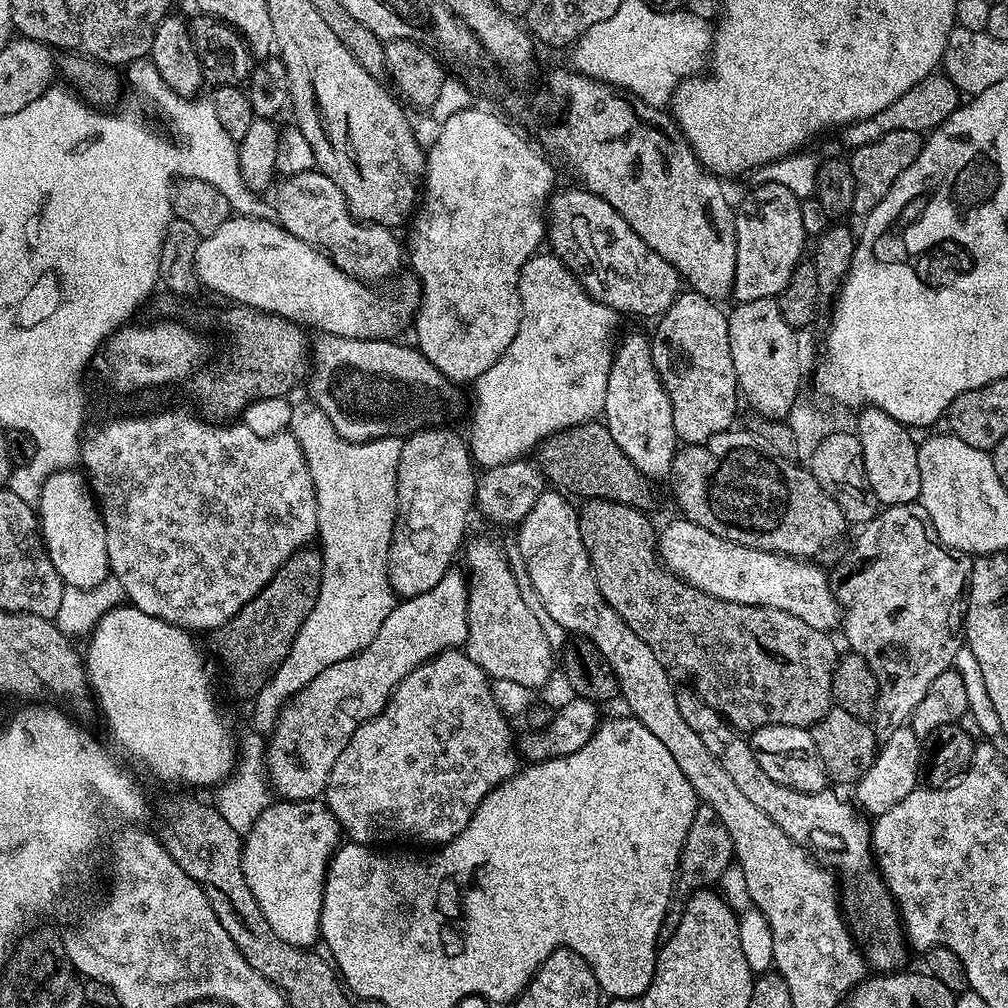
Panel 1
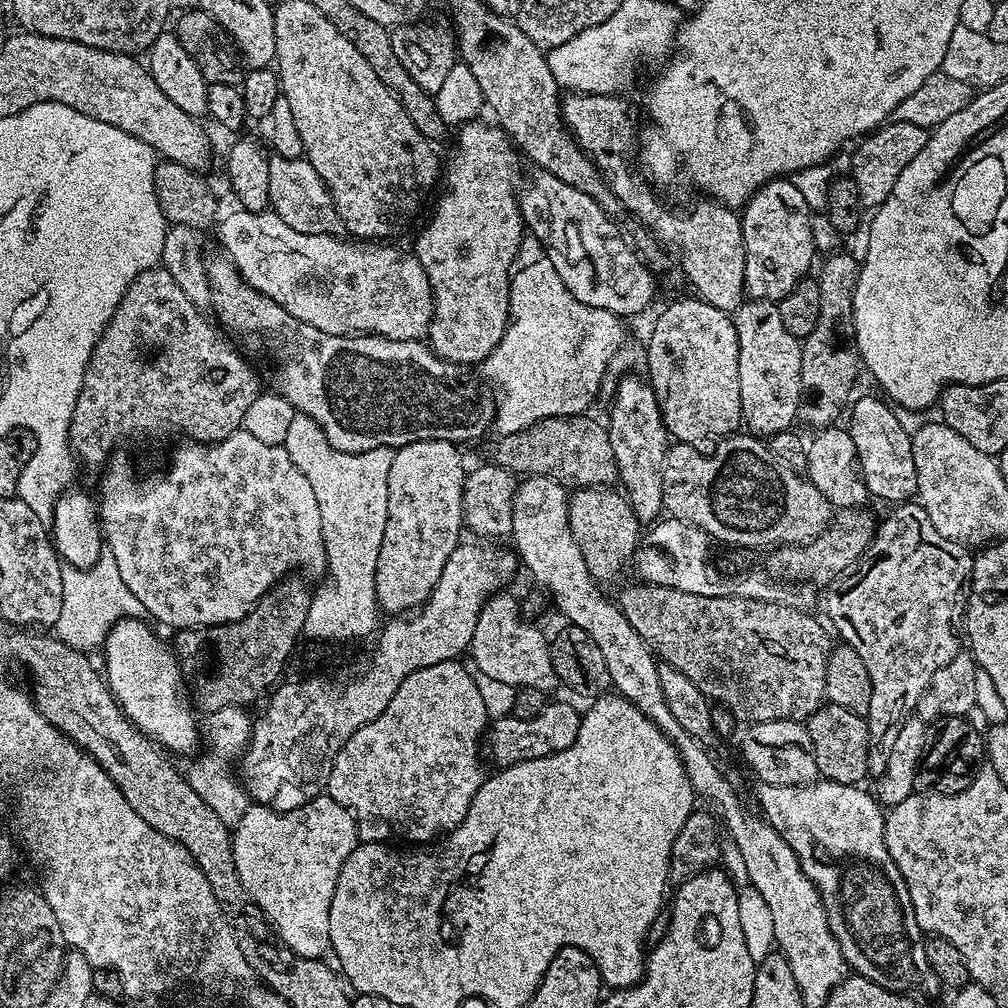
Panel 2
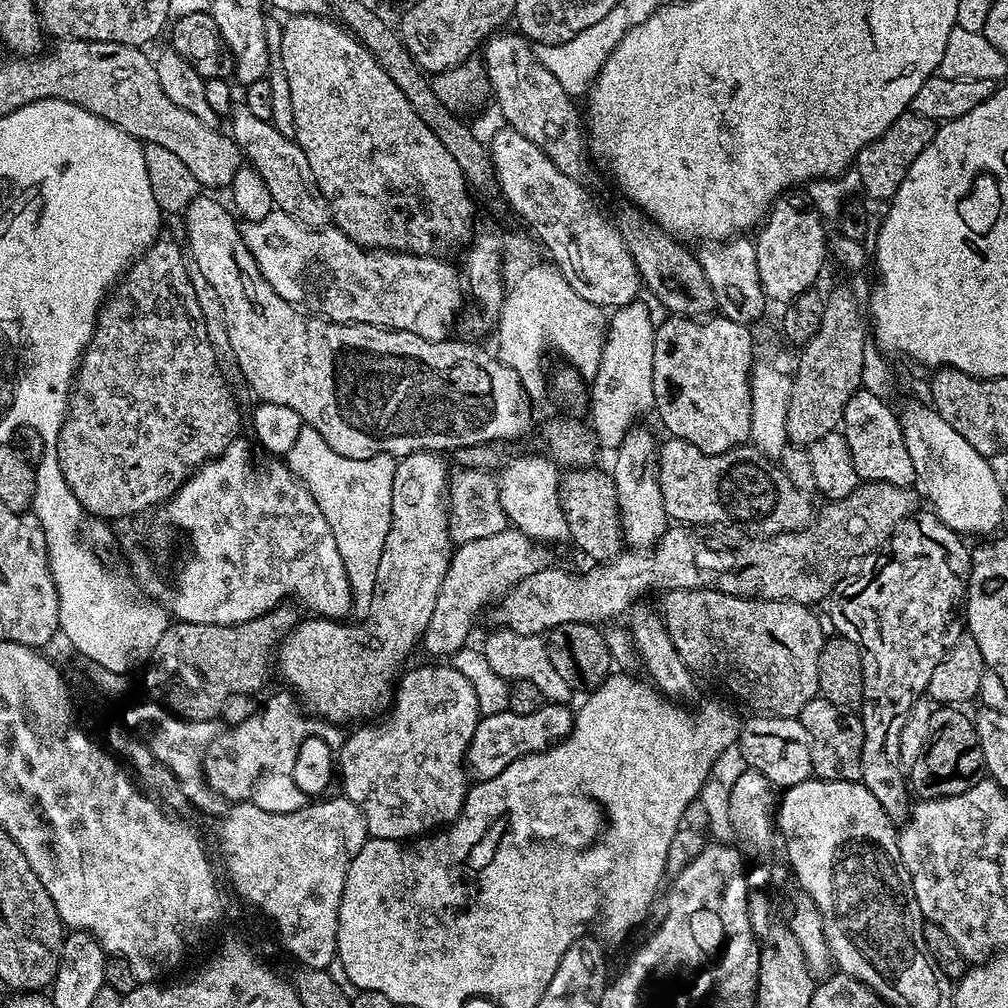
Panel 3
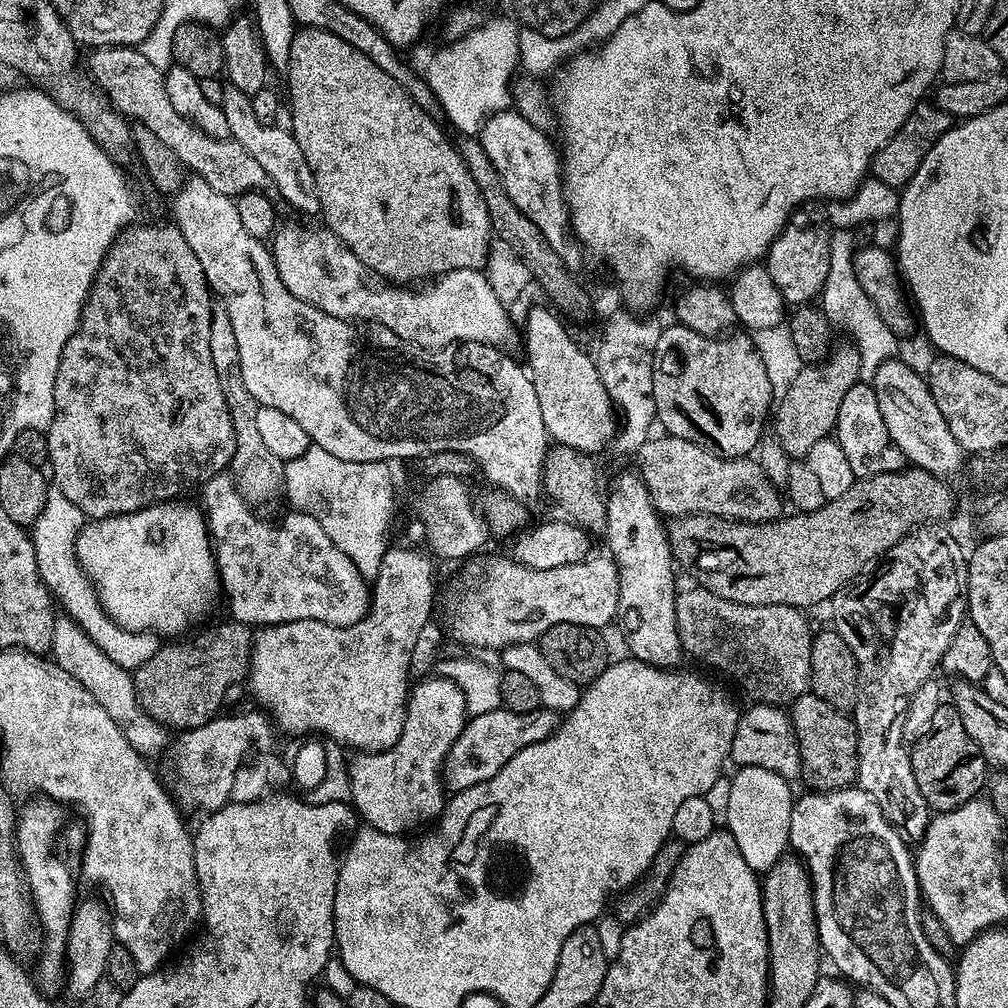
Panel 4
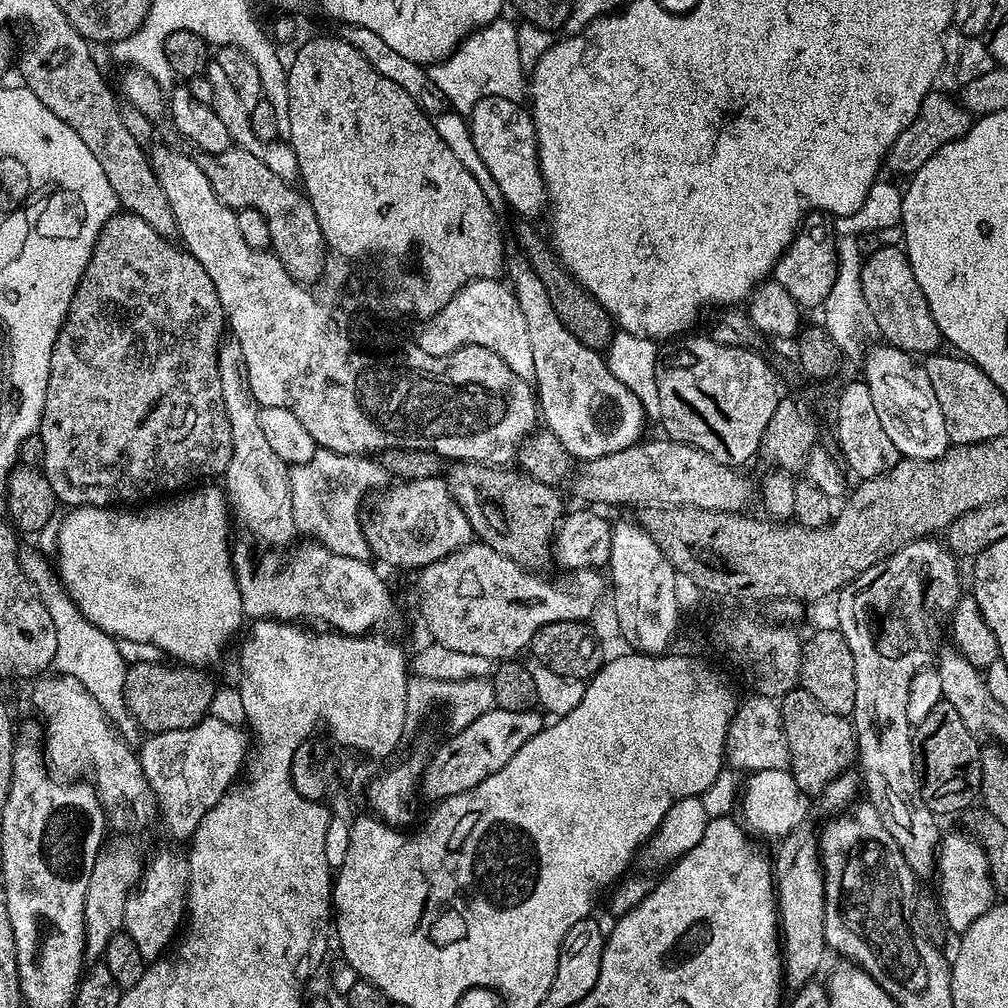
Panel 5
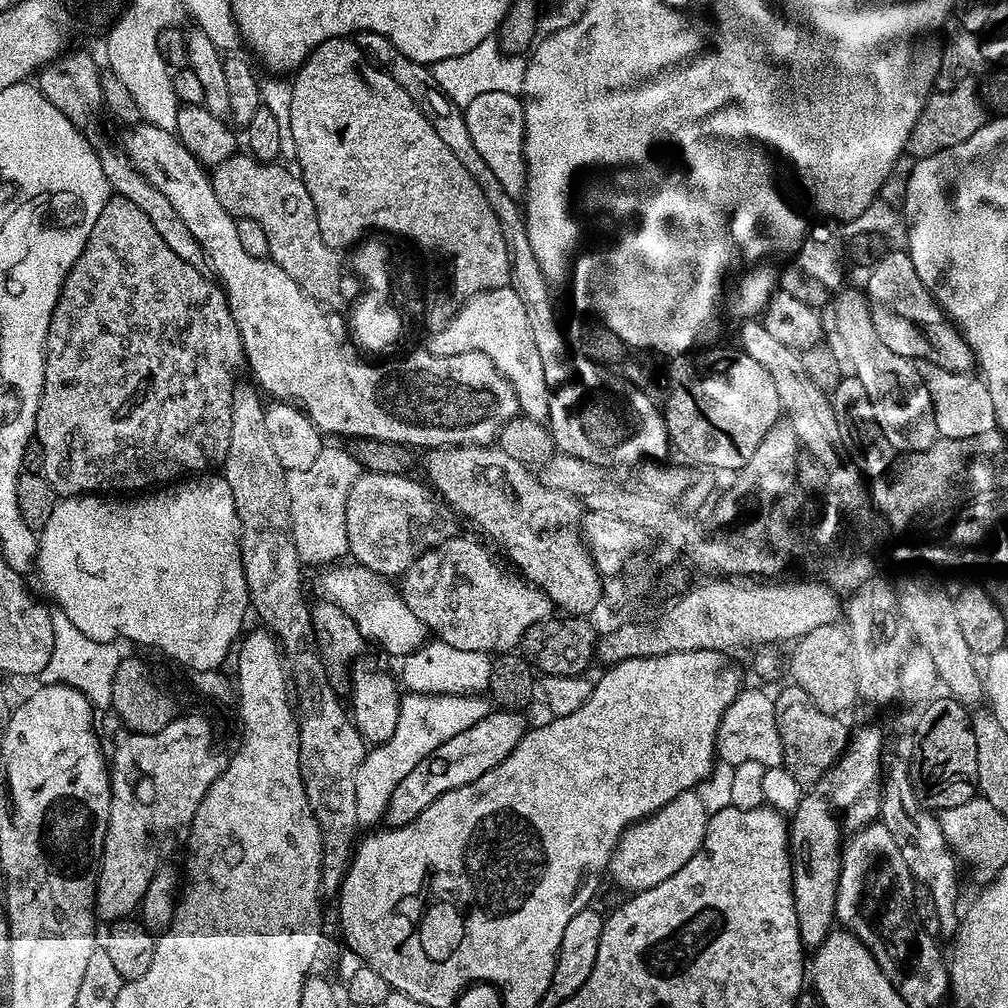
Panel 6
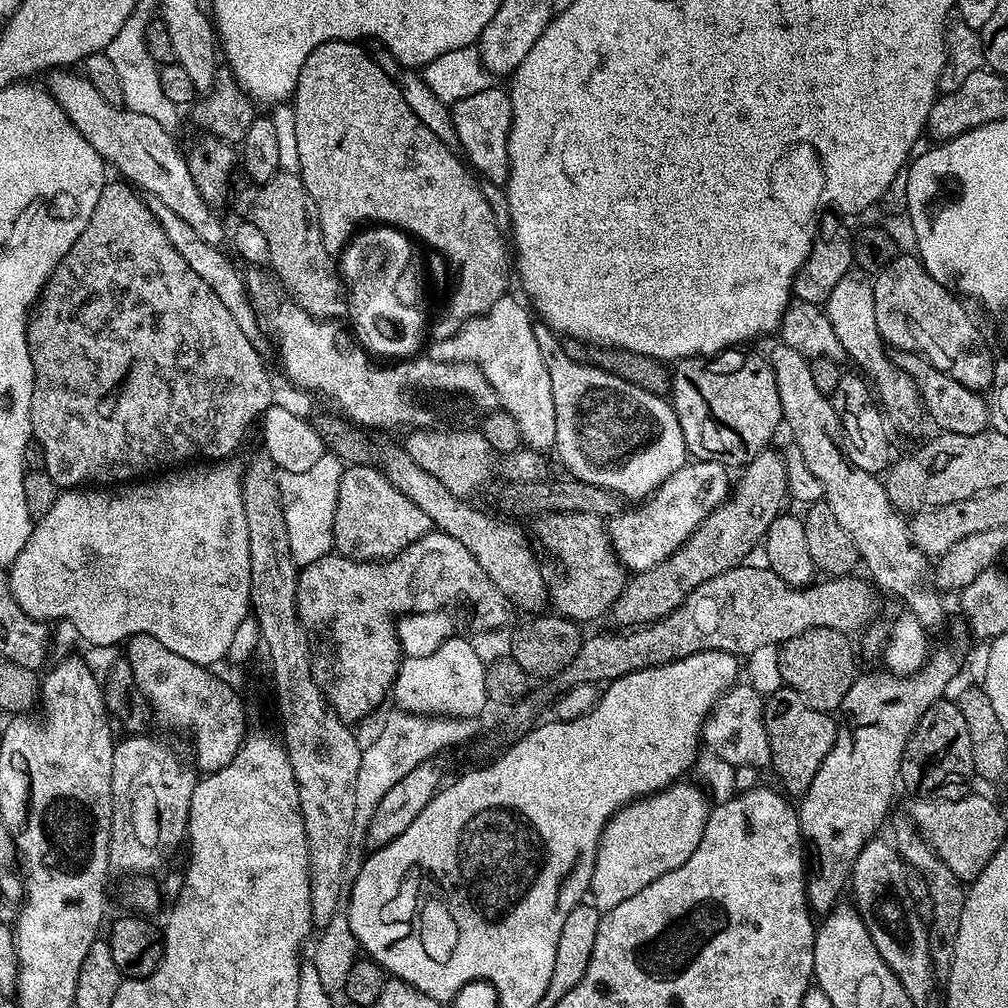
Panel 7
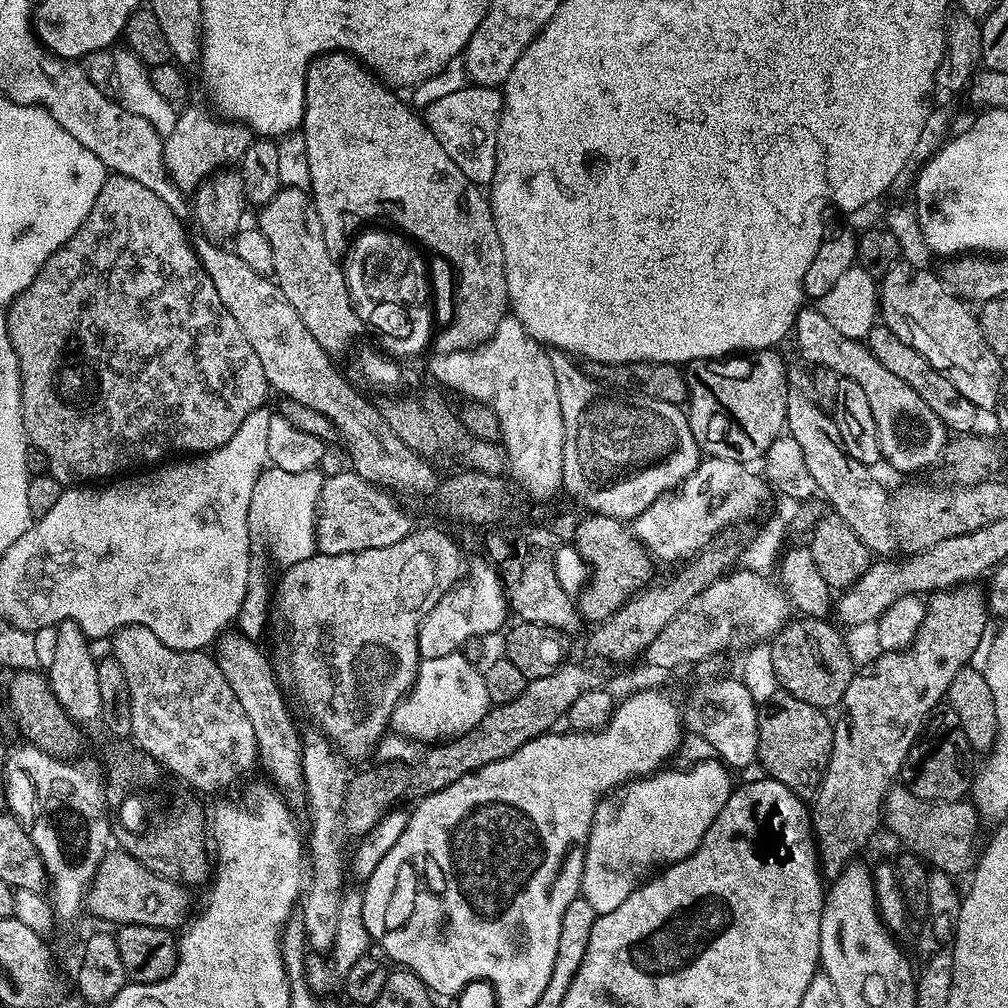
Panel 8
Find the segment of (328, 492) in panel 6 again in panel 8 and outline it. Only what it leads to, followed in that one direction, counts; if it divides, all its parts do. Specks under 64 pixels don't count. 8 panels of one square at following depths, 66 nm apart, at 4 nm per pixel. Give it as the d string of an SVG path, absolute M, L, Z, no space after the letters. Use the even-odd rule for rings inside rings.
M268 466L261 472L258 482L254 482L248 507L248 529L253 541L268 543L268 552L281 569L317 555L316 511L326 479L322 473L320 468L291 472Z

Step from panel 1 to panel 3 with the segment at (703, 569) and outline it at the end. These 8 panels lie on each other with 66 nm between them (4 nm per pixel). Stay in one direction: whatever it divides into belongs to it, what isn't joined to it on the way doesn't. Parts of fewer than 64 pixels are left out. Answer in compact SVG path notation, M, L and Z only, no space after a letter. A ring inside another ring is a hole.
M669 526L657 544L643 550L621 551L615 560L592 566L585 576L571 576L555 566L538 570L538 574L530 574L521 580L495 605L499 623L523 636L540 636L566 622L600 626L603 620L612 620L624 611L627 613L633 607L632 602L643 592L652 592L655 588L701 587L702 569L696 564L697 545L692 544L688 532L691 531L684 526Z

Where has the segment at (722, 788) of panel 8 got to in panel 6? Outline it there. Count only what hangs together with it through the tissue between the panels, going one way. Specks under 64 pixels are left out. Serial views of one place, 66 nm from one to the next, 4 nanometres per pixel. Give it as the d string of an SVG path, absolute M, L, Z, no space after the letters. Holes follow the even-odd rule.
M693 790L678 794L678 798L666 802L666 806L658 809L653 816L647 816L645 820L632 824L621 834L620 841L612 851L612 861L608 864L610 880L612 876L613 882L618 887L625 888L625 893L628 894L645 892L658 886L658 882L666 882L666 878L670 878L670 874L678 874L678 870L682 870L682 866L686 866L686 862L690 862L690 858L694 858L694 854L702 846L702 838L706 838L709 815L698 794Z

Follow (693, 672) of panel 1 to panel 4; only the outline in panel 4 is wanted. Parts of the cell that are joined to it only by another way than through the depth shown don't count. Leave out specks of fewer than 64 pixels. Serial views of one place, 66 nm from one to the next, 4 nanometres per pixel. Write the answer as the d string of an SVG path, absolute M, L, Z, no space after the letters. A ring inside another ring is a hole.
M553 443L544 456L544 492L558 507L563 515L571 520L573 524L584 529L589 534L603 533L606 526L606 514L608 513L608 497L606 486L600 481L600 472L591 455L586 452L579 452L577 448L571 448L565 444ZM691 586L679 593L676 597L676 625L678 626L678 634L680 635L680 647L685 653L688 652L696 660L701 660L704 664L709 664L712 668L717 668L720 672L725 672L728 676L733 676L738 683L744 687L744 692L748 696L753 696L753 701L761 704L771 704L777 706L791 705L792 701L803 696L809 691L812 683L812 671L810 670L810 650L812 649L812 637L814 628L808 625L808 620L803 611L799 608L791 608L789 604L771 604L770 606L746 606L738 602L730 602L726 598L722 598L718 594L714 594L709 588L701 588L699 586Z

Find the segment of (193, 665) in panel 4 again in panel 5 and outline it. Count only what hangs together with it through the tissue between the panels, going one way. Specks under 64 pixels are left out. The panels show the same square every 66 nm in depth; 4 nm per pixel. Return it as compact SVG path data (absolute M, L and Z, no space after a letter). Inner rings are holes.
M167 663L128 664L124 673L124 704L128 708L128 715L136 720L136 725L145 733L169 732L170 730L182 730L194 726L205 716L209 715L212 704L212 695L216 688L212 680L207 676L205 669L200 666L172 666L167 668Z

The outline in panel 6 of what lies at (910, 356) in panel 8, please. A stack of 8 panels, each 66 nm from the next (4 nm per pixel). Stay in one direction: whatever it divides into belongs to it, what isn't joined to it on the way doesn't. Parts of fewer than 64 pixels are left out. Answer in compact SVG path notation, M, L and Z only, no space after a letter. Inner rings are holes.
M928 360L916 361L916 369L922 374L922 382L926 382L926 390L930 390L936 431L941 437L974 438L974 434L997 431L994 398L990 398L990 390L979 375L946 370Z

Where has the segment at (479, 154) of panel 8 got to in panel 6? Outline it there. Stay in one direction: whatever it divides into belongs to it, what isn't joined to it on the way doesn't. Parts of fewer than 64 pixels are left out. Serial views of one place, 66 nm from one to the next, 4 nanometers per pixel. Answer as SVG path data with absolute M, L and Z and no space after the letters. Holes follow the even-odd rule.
M478 94L474 102L463 105L466 130L470 132L470 142L474 142L474 150L482 156L482 162L490 166L494 178L502 182L502 190L506 194L519 197L524 190L524 184L528 181L528 167L524 164L524 103L520 96L514 94Z

